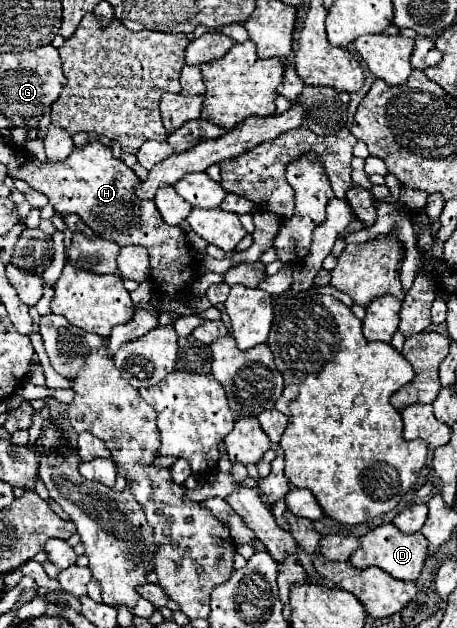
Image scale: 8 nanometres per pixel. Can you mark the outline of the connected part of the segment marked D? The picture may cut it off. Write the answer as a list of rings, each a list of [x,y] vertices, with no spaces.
[[[382,524],[374,530],[370,530],[368,534],[360,536],[360,548],[352,552],[348,562],[356,570],[364,570],[368,566],[378,566],[380,570],[384,570],[392,578],[416,580],[420,576],[424,560],[426,560],[426,546],[428,546],[428,540],[424,540],[424,536],[420,532],[404,534],[394,524]]]

